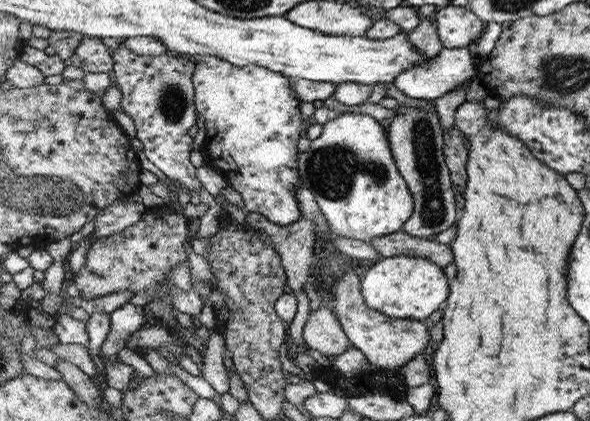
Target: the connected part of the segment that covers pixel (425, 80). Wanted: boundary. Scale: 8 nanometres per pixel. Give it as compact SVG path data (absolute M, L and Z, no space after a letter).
M467 47L443 48L432 62L428 62L424 66L410 68L410 70L404 70L404 73L398 74L393 80L393 84L408 98L436 101L445 93L452 92L464 85L465 82L469 82L473 76L475 76L474 57L472 57Z

